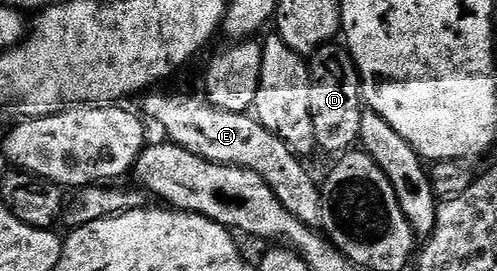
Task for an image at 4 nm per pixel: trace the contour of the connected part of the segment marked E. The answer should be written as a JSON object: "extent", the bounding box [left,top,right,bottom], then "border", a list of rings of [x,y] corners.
{"extent":[143,90,322,228],"border":[[[160,90],[149,91],[143,97],[143,99],[145,98],[145,113],[143,112],[143,115],[149,121],[152,119],[168,135],[165,137],[171,143],[176,144],[182,150],[190,150],[190,154],[196,154],[215,164],[233,164],[239,168],[254,170],[254,174],[261,176],[270,186],[270,190],[274,190],[278,202],[282,202],[282,206],[286,206],[286,210],[290,210],[290,214],[294,214],[294,218],[298,218],[298,222],[302,222],[307,228],[320,228],[320,219],[322,218],[321,185],[318,183],[318,180],[316,184],[315,178],[304,169],[305,161],[297,156],[295,152],[291,152],[286,146],[286,142],[282,142],[277,136],[270,134],[270,130],[266,130],[266,126],[262,126],[255,115],[248,112],[220,110],[218,106],[214,106],[200,94],[191,96],[188,92],[156,91]]]}

